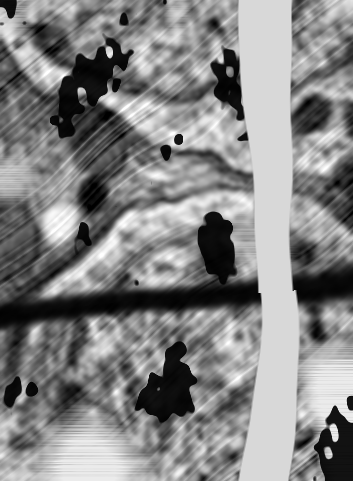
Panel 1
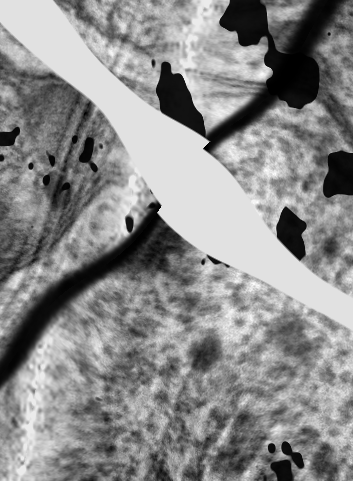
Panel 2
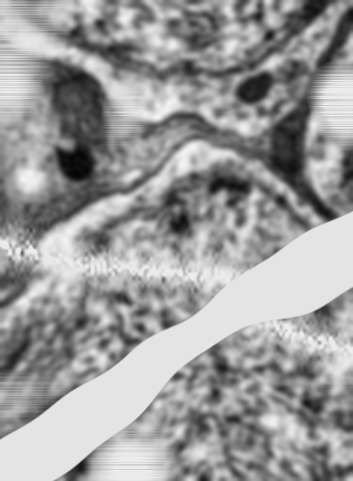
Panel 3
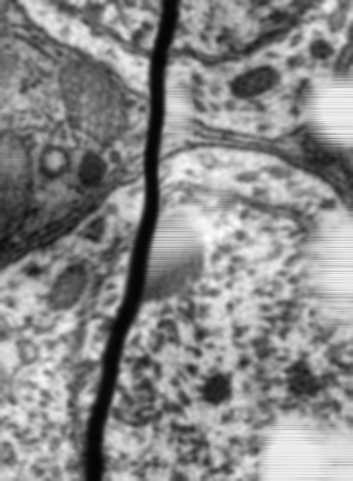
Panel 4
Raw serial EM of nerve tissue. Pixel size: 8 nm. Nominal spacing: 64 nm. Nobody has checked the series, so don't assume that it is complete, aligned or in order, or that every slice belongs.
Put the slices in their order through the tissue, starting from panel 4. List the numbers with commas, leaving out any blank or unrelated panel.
4, 2, 1, 3

